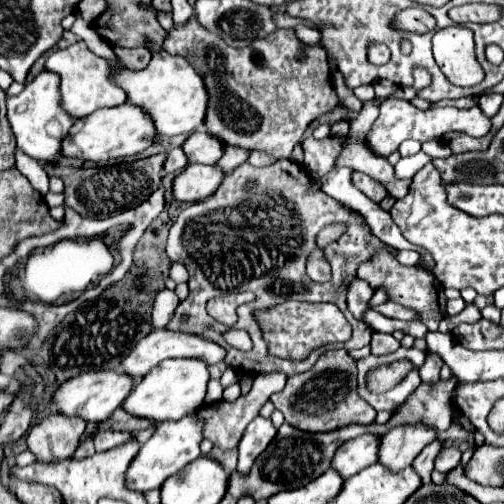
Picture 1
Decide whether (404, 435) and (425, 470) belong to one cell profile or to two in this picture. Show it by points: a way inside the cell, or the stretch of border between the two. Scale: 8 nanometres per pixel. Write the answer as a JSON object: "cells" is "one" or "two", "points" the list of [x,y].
{"cells":"two","points":[[411,467],[417,454],[425,446],[428,446],[437,439]]}

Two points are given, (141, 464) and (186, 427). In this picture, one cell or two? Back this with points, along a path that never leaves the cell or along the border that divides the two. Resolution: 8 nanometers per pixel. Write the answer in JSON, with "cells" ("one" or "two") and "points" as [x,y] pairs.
{"cells":"one","points":[[165,449]]}

